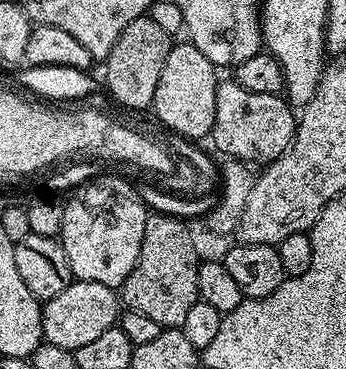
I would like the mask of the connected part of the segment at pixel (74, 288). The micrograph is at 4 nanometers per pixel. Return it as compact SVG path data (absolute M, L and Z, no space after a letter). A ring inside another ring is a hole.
M72 281L57 296L42 303L43 336L49 344L74 352L84 344L89 344L96 336L101 336L109 327L116 325L121 313L121 298L112 287L96 282Z

